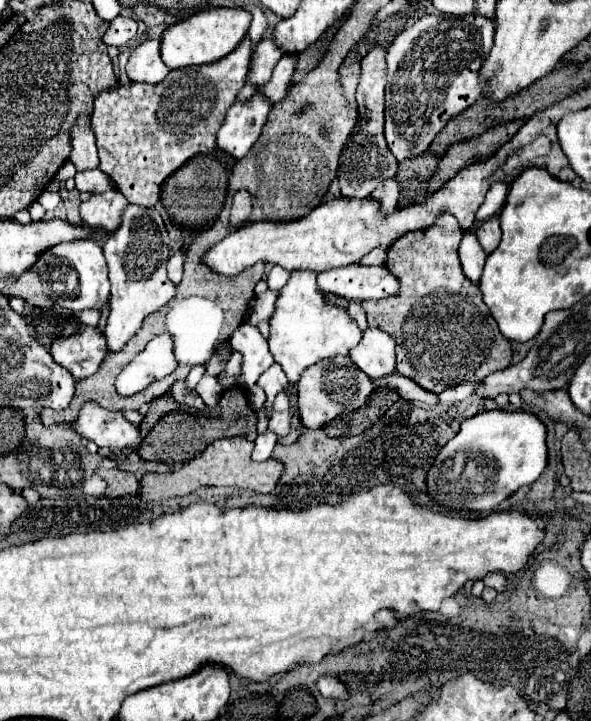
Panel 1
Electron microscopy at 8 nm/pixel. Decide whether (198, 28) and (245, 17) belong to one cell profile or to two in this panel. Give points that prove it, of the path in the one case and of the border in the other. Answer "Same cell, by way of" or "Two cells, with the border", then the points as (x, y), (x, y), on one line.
Same cell, by way of (199, 25), (212, 31)

